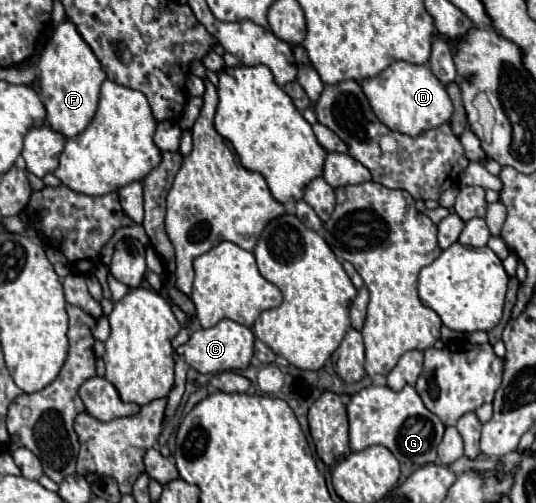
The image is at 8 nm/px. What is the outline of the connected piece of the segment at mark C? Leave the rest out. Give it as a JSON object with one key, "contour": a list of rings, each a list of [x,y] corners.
{"contour":[[[223,318],[213,328],[197,328],[189,334],[189,340],[181,344],[175,352],[197,372],[201,374],[213,374],[213,372],[225,372],[225,370],[243,370],[249,366],[253,358],[253,342],[255,336],[251,328],[237,324],[229,318]]]}

